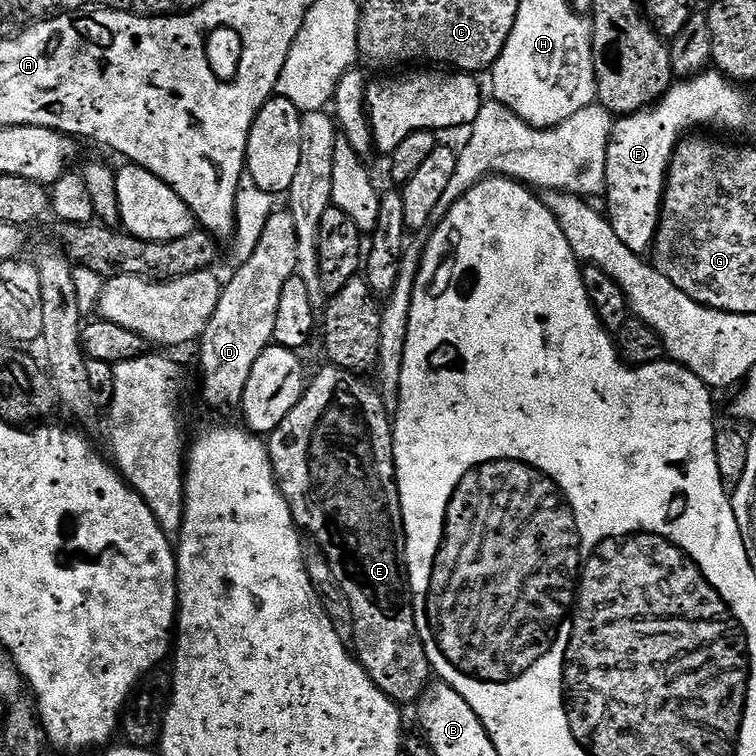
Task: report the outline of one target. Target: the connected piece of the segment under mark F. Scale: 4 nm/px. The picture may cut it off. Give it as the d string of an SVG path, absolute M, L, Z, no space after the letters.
M705 70L698 76L673 83L651 106L630 116L621 116L613 123L606 154L606 215L614 226L614 234L618 234L630 250L647 253L656 240L668 167L676 145L686 133L699 129L696 128L699 124L713 124L732 132L751 126L752 108L747 94L740 88L743 87L729 80L723 72Z

